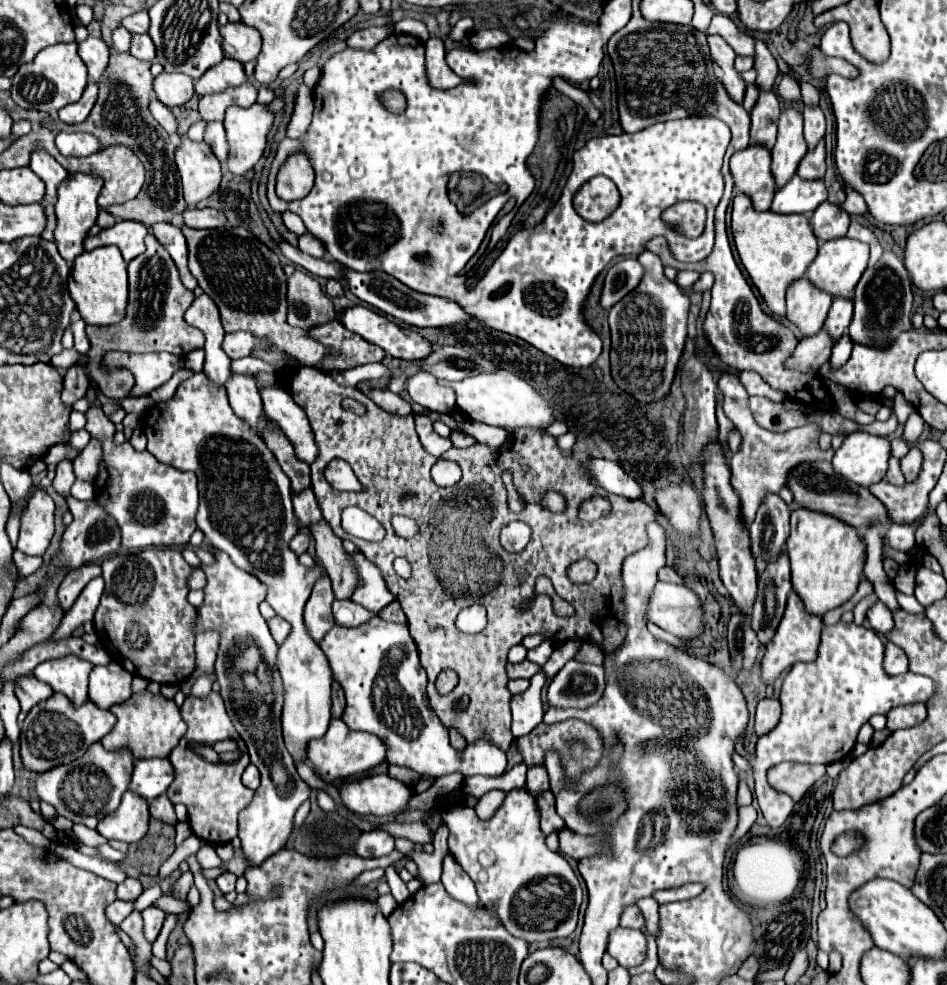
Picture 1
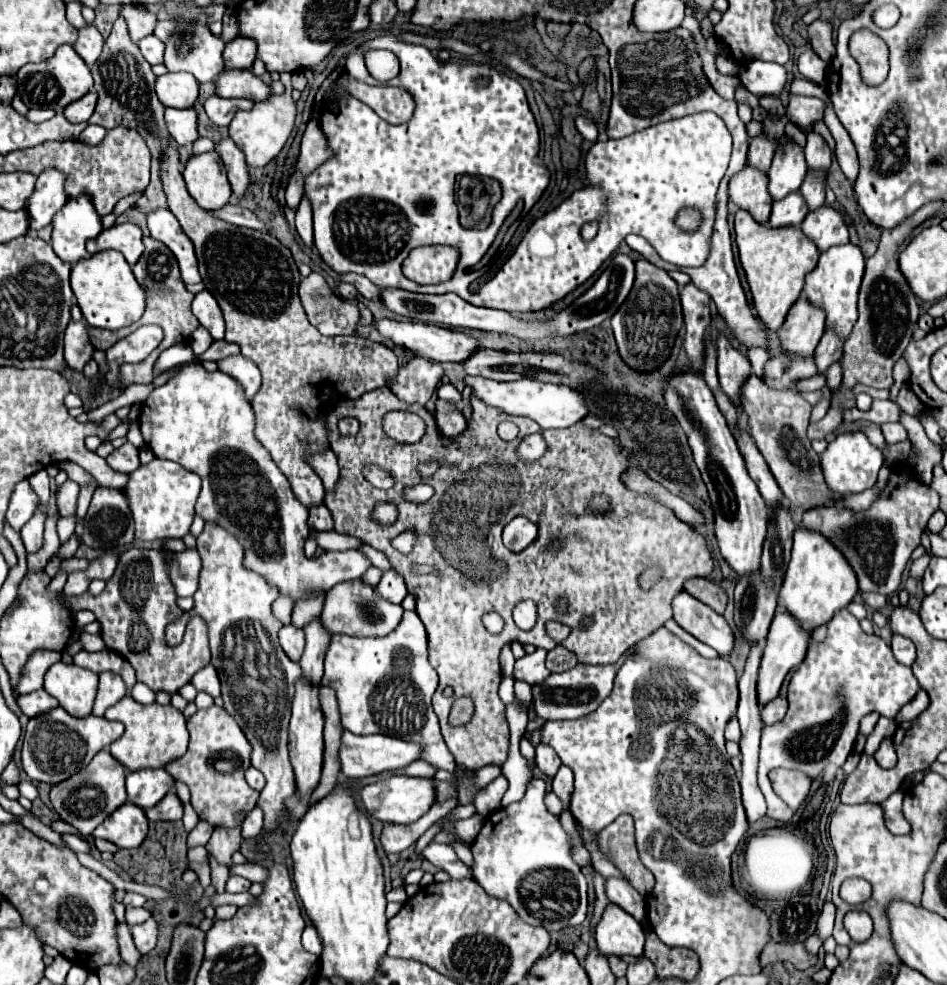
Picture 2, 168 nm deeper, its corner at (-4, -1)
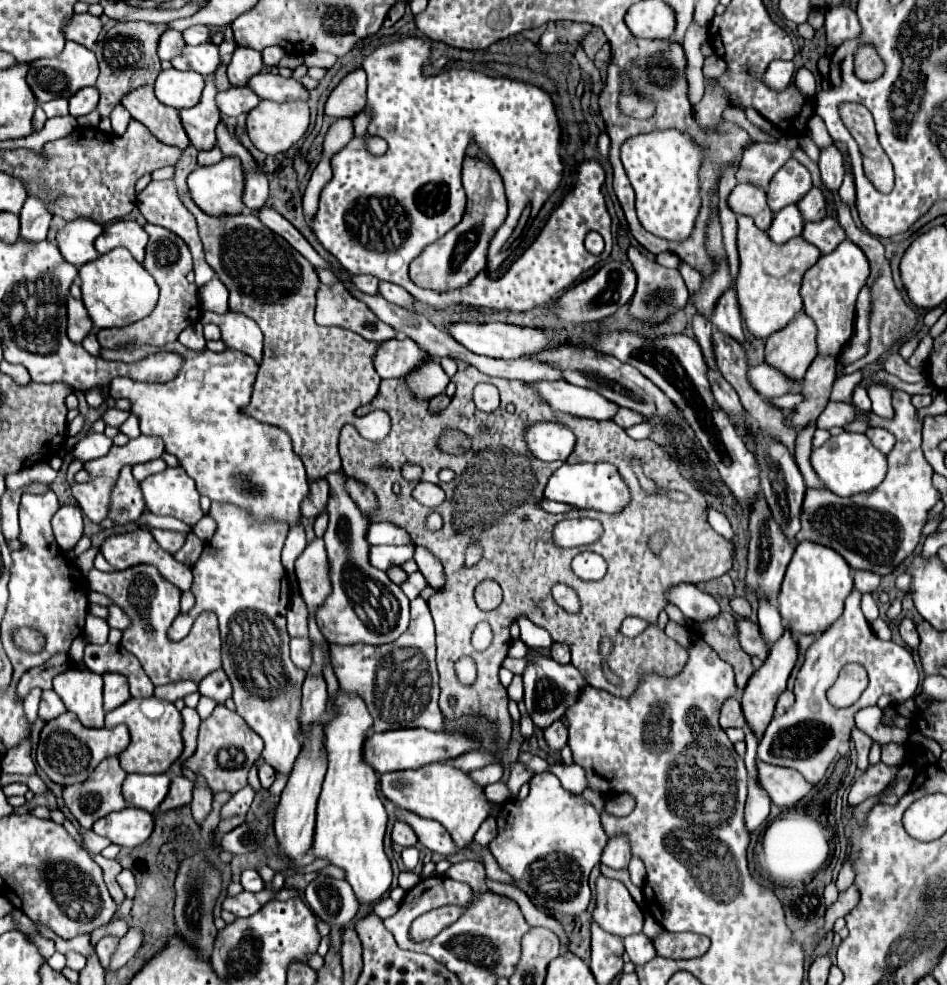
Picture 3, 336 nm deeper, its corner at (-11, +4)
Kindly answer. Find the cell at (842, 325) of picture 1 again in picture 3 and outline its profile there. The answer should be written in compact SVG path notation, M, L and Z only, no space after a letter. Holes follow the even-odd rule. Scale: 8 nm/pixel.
M817 355L809 365L803 385L803 395L807 397L807 401L797 405L791 413L791 425L795 425L795 429L805 427L811 419L817 419L817 415L825 409L831 385L835 381L835 369L837 357L827 355Z

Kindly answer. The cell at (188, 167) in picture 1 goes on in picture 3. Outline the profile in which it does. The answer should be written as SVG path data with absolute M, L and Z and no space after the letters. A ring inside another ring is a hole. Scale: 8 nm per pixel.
M223 157L215 165L197 167L187 185L193 201L209 215L243 213L243 167L239 157Z

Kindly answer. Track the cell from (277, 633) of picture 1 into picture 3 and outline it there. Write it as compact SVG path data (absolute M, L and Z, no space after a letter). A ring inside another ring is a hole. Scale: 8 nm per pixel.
M293 637L291 639L291 661L301 667L301 669L309 669L313 663L311 657L311 641L309 637Z

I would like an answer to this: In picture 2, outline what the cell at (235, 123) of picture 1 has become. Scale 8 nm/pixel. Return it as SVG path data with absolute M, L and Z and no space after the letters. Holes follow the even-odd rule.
M281 73L280 81L285 86L284 94L272 96L268 102L258 102L248 112L236 112L236 116L234 116L232 124L230 124L230 138L244 152L248 166L266 166L284 148L284 144L288 142L288 138L290 138L292 130L294 130L296 102L292 100L291 77L292 73Z

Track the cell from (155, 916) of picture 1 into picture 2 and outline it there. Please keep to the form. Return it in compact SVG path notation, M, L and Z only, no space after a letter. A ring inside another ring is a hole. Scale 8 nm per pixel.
M148 918L144 924L132 926L132 938L134 938L136 950L140 954L148 954L156 946L156 938L158 938L156 922L152 918Z

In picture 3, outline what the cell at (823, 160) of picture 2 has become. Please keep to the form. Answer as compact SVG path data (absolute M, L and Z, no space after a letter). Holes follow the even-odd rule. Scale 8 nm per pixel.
M835 145L821 149L819 157L819 169L821 169L821 179L829 189L839 189L843 181L843 161L841 153L837 151Z

